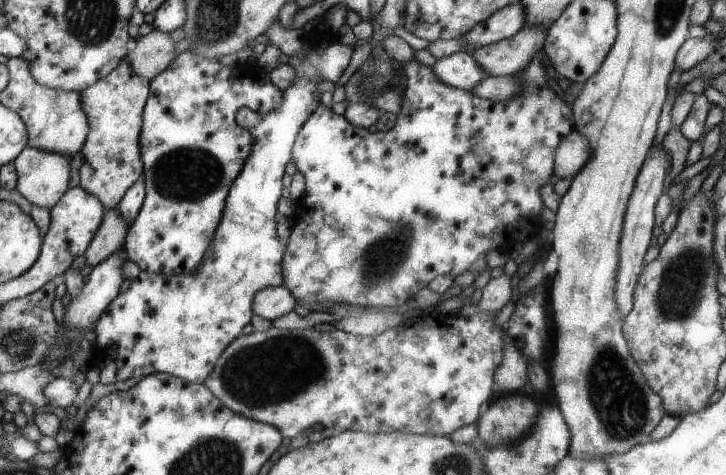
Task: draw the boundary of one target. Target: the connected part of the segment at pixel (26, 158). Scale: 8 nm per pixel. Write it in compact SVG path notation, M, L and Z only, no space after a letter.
M26 146L22 154L14 160L17 178L17 190L33 205L50 209L68 192L70 186L70 162L65 155L52 151L43 151Z

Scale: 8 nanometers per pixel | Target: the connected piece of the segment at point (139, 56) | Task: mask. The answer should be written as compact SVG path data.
M154 28L146 36L136 39L129 62L140 76L152 80L168 69L176 58L175 44L169 33Z

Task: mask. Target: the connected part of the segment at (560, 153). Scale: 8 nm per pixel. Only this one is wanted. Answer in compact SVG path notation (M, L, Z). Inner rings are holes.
M578 131L570 133L557 148L557 168L554 174L557 179L572 180L589 159L591 146L589 140Z

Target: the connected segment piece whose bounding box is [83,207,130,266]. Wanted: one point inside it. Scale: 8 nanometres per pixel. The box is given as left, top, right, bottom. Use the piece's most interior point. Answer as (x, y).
(110, 238)

